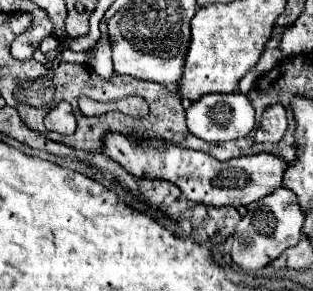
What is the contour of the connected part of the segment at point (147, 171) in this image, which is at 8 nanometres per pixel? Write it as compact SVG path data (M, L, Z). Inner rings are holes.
M109 133L105 137L105 147L101 151L107 153L113 161L117 161L135 177L167 179L175 183L187 199L213 207L227 207L227 205L241 207L265 197L267 193L273 193L283 185L283 173L287 169L287 161L281 161L281 157L277 159L271 153L217 161L205 155L203 151L177 147L173 143L165 143L159 139L137 141L121 133Z

